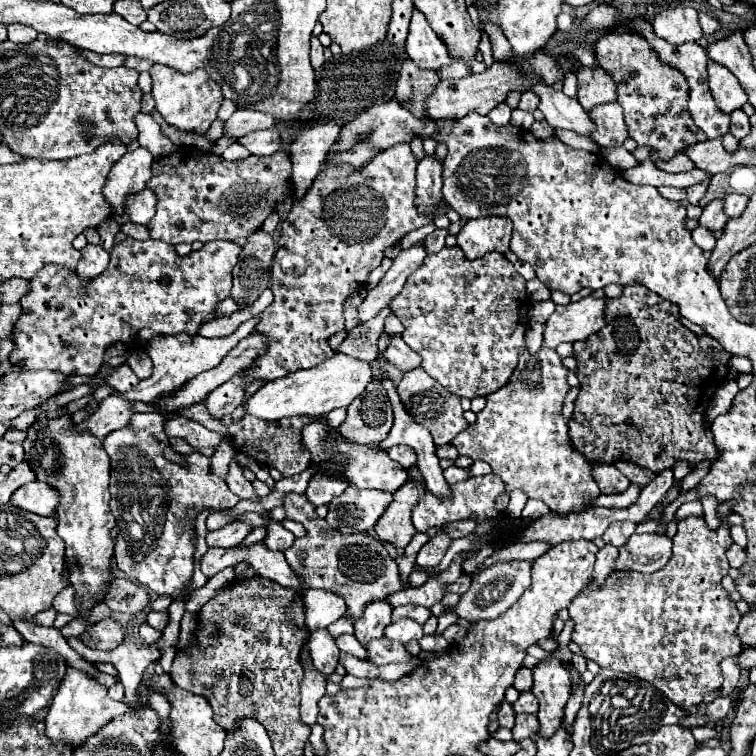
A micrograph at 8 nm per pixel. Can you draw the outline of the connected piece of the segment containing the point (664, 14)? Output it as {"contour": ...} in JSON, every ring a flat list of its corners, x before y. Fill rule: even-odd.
{"contour":[[688,6,662,10,660,14,656,14,652,26,658,38,664,38,674,46,680,46,686,42,698,42,702,38,698,12]]}

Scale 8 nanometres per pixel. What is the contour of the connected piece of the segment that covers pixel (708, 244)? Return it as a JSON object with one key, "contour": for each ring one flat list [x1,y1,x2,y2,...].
{"contour":[[698,226,696,230,692,230,692,240,696,242,696,246,700,246,700,250,704,252,712,252,716,248,716,238,712,230,706,230,702,226]]}

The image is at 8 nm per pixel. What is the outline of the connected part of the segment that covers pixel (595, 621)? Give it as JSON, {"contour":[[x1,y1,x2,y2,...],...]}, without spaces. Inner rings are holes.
{"contour":[[690,516,680,520,674,536,674,554,662,570,652,574,612,572,602,586,584,586,568,606,574,622,572,642,576,642,586,658,596,662,600,668,626,672,642,682,650,682,678,706,698,706,706,694,722,686,724,678,720,662,742,652,742,644,736,638,736,628,742,616,738,614,736,604,728,598,728,592,720,586,720,580,730,568,724,554,730,544,732,538,728,526,720,526,712,532,704,518]]}

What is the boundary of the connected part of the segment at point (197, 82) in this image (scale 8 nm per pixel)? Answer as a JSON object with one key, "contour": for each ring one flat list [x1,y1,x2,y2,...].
{"contour":[[154,64,150,68,150,76,152,76,152,98,156,100,156,110,164,116,168,124,176,126,178,130,194,130,196,134,204,134,206,128,210,128,224,102,224,96,218,82,208,78,206,70,180,74,170,66]]}

